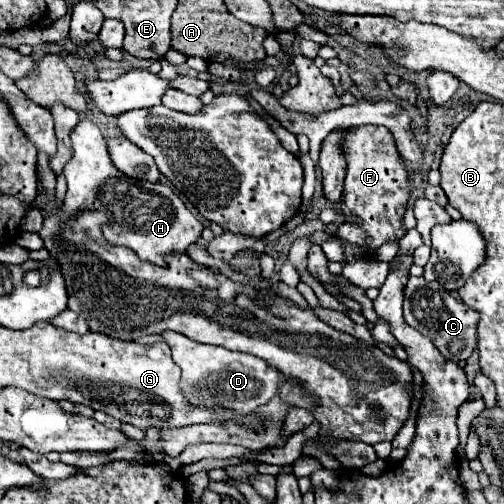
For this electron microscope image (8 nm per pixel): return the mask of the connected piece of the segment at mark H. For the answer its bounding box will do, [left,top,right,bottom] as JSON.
[63,119,203,267]

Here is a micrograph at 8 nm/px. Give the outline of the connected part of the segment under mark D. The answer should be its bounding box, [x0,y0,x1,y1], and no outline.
[163,331,315,415]

